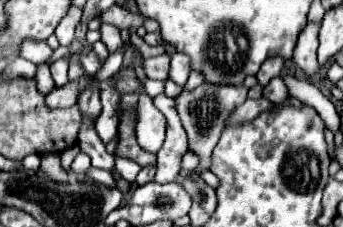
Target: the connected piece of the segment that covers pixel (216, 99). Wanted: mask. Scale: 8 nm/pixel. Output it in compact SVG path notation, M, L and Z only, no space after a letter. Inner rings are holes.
M200 84L194 92L182 92L176 98L176 106L178 106L178 114L182 120L182 126L188 134L188 142L190 142L190 150L194 150L196 154L200 154L200 164L194 170L194 174L198 176L200 168L208 168L210 166L210 154L220 138L220 132L224 130L224 120L226 116L240 106L246 100L246 86L214 86L214 84Z

